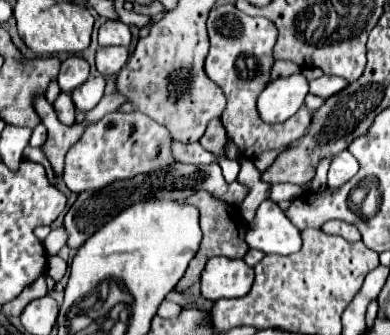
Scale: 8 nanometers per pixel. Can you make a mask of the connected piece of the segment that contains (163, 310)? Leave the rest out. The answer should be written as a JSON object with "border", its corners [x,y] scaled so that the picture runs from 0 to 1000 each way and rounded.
{"border":[[[421,899],[421,904],[405,916],[405,940],[410,940],[410,946],[431,946],[431,952],[462,940],[462,928],[467,928],[467,916],[451,910],[451,904],[436,904],[436,899]]]}

